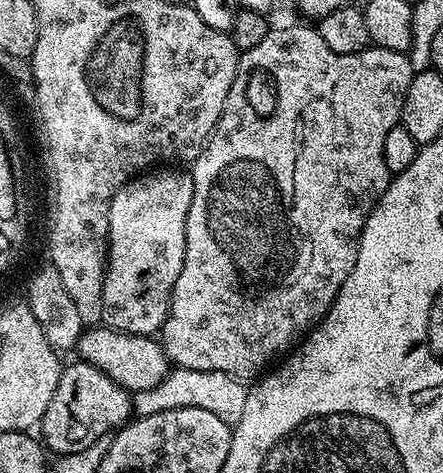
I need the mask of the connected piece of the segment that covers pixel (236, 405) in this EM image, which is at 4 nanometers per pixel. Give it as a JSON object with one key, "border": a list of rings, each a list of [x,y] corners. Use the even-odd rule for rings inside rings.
{"border":[[[172,369],[157,384],[157,388],[138,391],[133,398],[133,410],[138,417],[144,418],[153,412],[161,412],[169,408],[205,408],[205,412],[213,412],[220,420],[232,428],[241,420],[245,412],[245,400],[248,387],[233,376],[225,376],[225,372],[197,372],[196,370]]]}

